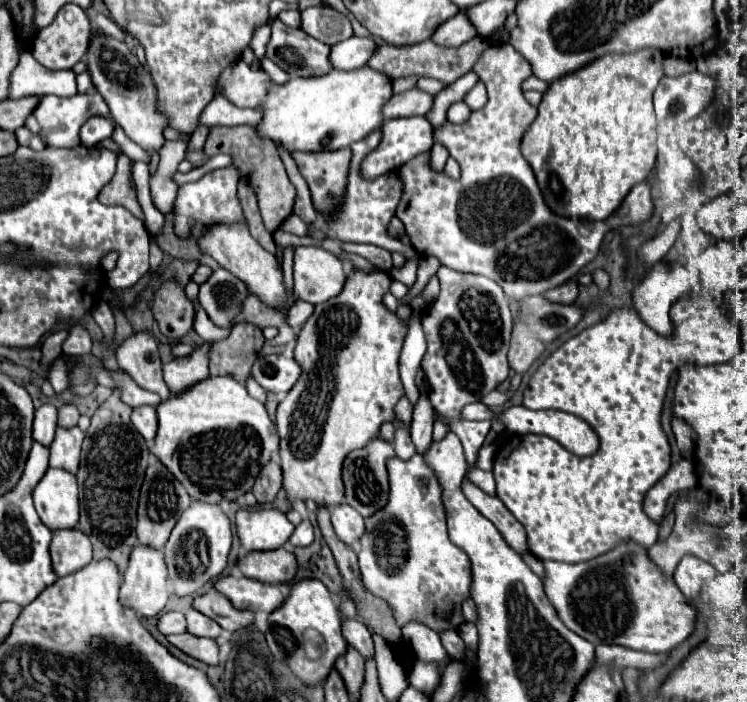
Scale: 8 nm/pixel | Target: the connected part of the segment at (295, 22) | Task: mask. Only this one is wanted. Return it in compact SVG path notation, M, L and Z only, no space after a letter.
M284 10L284 12L278 14L278 18L280 18L286 26L290 26L290 28L300 28L300 24L302 24L300 10Z

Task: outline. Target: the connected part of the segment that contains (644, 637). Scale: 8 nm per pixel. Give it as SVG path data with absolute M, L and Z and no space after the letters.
M620 542L610 552L580 564L566 562L546 562L544 590L554 604L560 620L578 636L592 644L620 644L632 650L644 652L670 652L674 646L684 642L696 624L696 608L684 598L673 577L667 577L648 558L644 546L634 542Z

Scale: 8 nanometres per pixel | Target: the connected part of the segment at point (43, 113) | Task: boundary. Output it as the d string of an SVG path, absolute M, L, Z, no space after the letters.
M90 92L90 94L76 94L72 98L60 98L60 96L44 96L40 106L30 114L30 118L26 120L26 128L30 128L32 132L38 132L46 144L56 144L60 148L72 148L78 146L78 128L92 116L104 116L108 120L112 120L110 116L110 108L104 102L104 98L98 92Z

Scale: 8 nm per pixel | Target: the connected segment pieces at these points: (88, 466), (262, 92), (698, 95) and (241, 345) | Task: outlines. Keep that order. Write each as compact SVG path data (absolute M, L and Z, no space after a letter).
M120 392L112 396L96 410L92 424L82 444L82 464L76 474L80 488L80 522L78 528L90 538L94 560L112 560L120 574L126 570L128 556L136 546L134 524L140 486L150 460L150 452L142 436L132 428L132 408L120 400Z
M238 60L226 68L218 80L218 94L226 96L238 108L264 108L264 118L256 126L258 132L274 142L282 142L288 152L320 152L320 150L338 150L350 146L352 142L362 140L370 132L382 126L382 108L392 98L392 78L384 72L378 72L370 66L360 66L356 70L332 70L320 78L294 78L284 86L276 86L266 72L250 68L244 60Z
M698 70L668 78L662 76L654 90L658 124L678 124L702 114L714 98L718 82Z
M236 324L222 344L210 348L210 376L232 376L236 382L246 382L250 368L264 344L260 328L252 324Z

